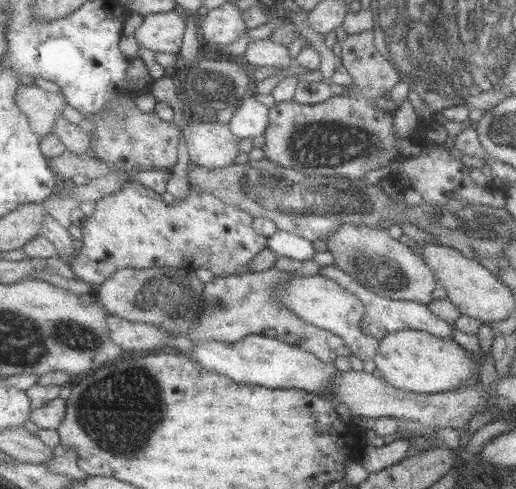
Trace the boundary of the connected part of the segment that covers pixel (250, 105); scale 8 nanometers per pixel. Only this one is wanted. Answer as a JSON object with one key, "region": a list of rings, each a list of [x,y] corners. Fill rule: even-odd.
{"region":[[[248,95],[229,116],[230,130],[240,139],[262,136],[267,131],[271,119],[270,109],[256,101],[254,96]]]}

